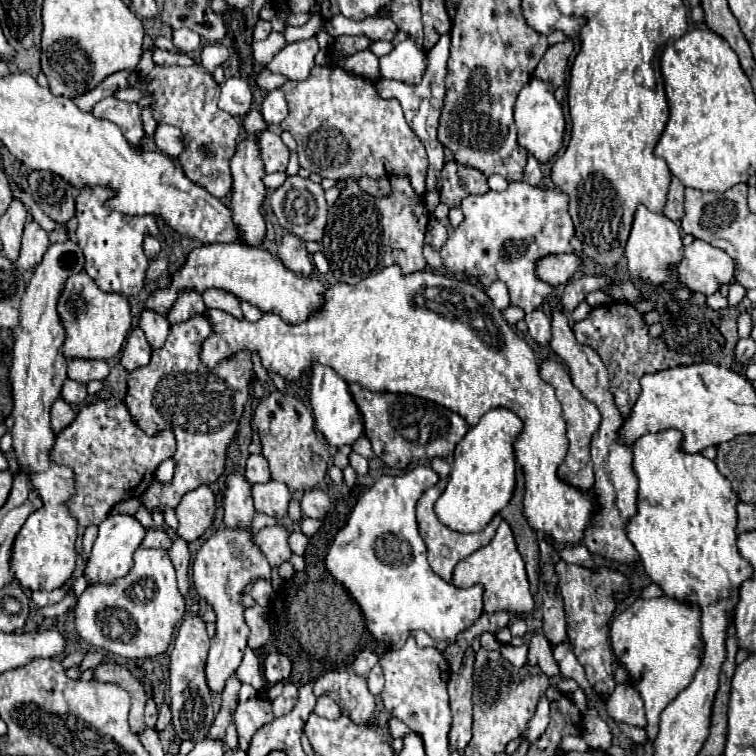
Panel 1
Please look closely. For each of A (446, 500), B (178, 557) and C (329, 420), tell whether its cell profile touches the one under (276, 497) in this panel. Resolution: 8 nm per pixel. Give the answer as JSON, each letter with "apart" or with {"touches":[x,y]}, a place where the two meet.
{"A":"apart","B":"apart","C":"apart"}

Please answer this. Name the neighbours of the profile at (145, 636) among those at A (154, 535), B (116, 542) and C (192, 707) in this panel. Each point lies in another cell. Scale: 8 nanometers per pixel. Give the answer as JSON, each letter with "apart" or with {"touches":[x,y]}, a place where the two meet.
{"A":{"touches":[153,548]},"B":{"touches":[118,578]},"C":{"touches":[176,629]}}

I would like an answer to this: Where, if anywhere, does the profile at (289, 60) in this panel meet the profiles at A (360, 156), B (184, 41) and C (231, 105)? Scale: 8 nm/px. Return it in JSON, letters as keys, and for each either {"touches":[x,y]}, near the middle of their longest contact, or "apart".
{"A":{"touches":[305,78]},"B":"apart","C":"apart"}

